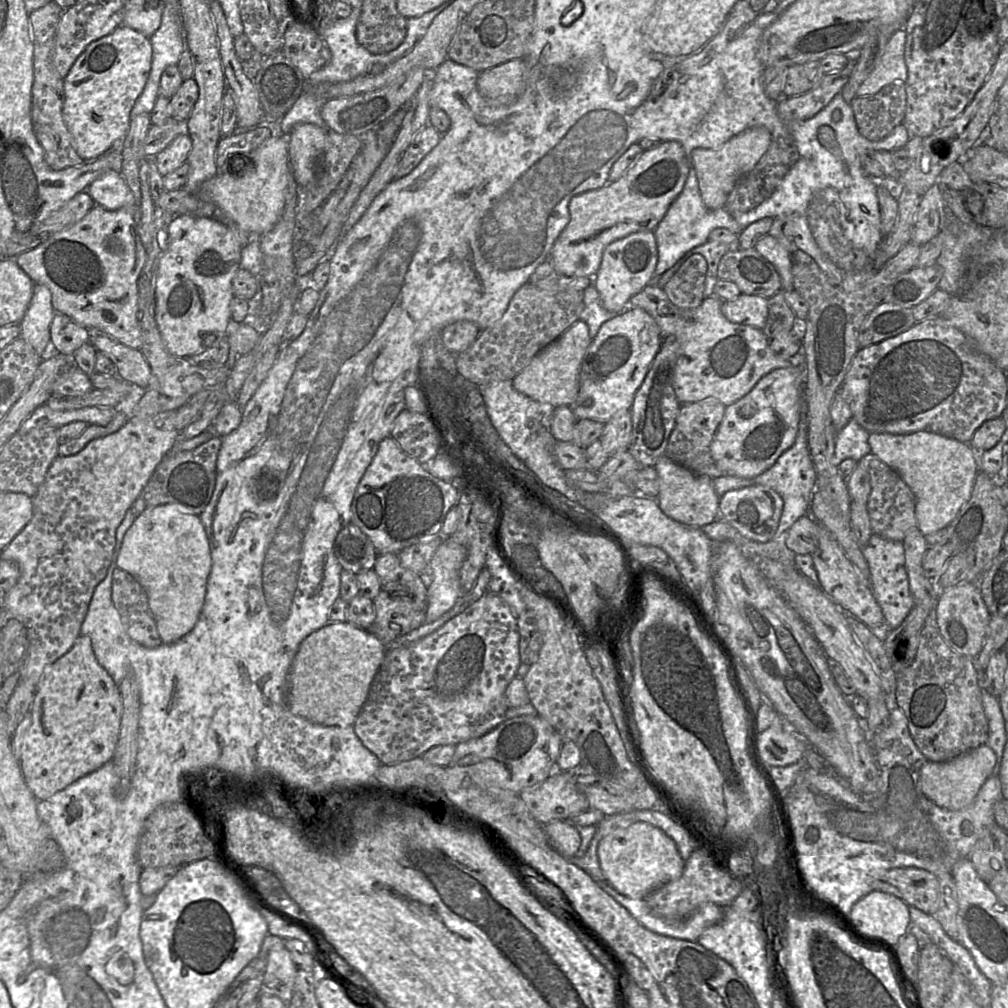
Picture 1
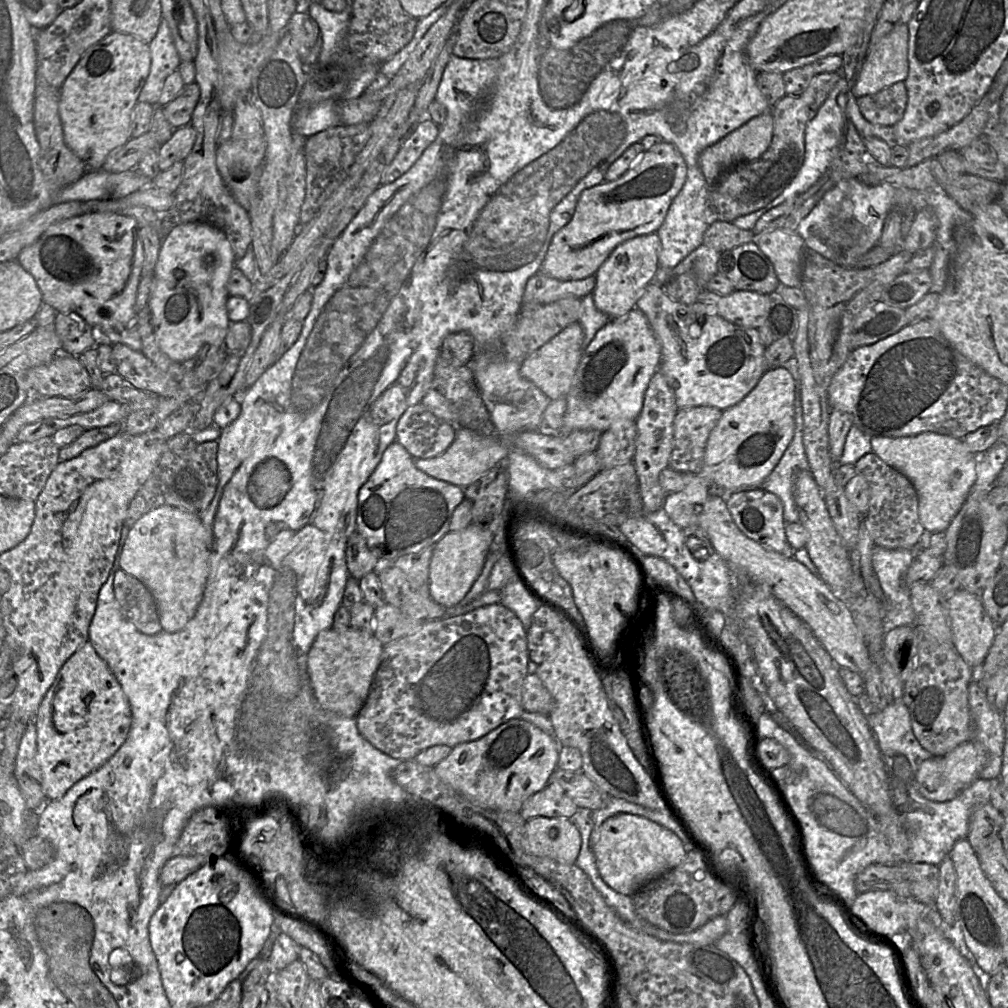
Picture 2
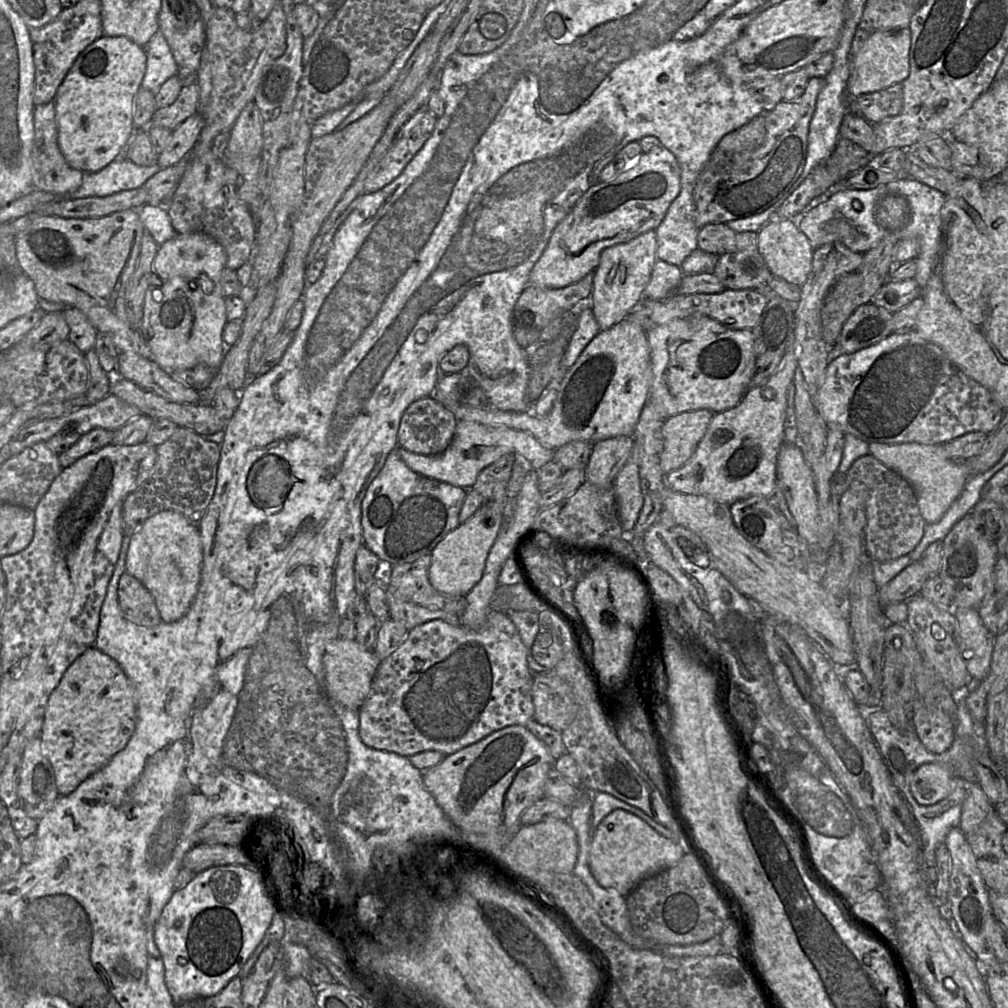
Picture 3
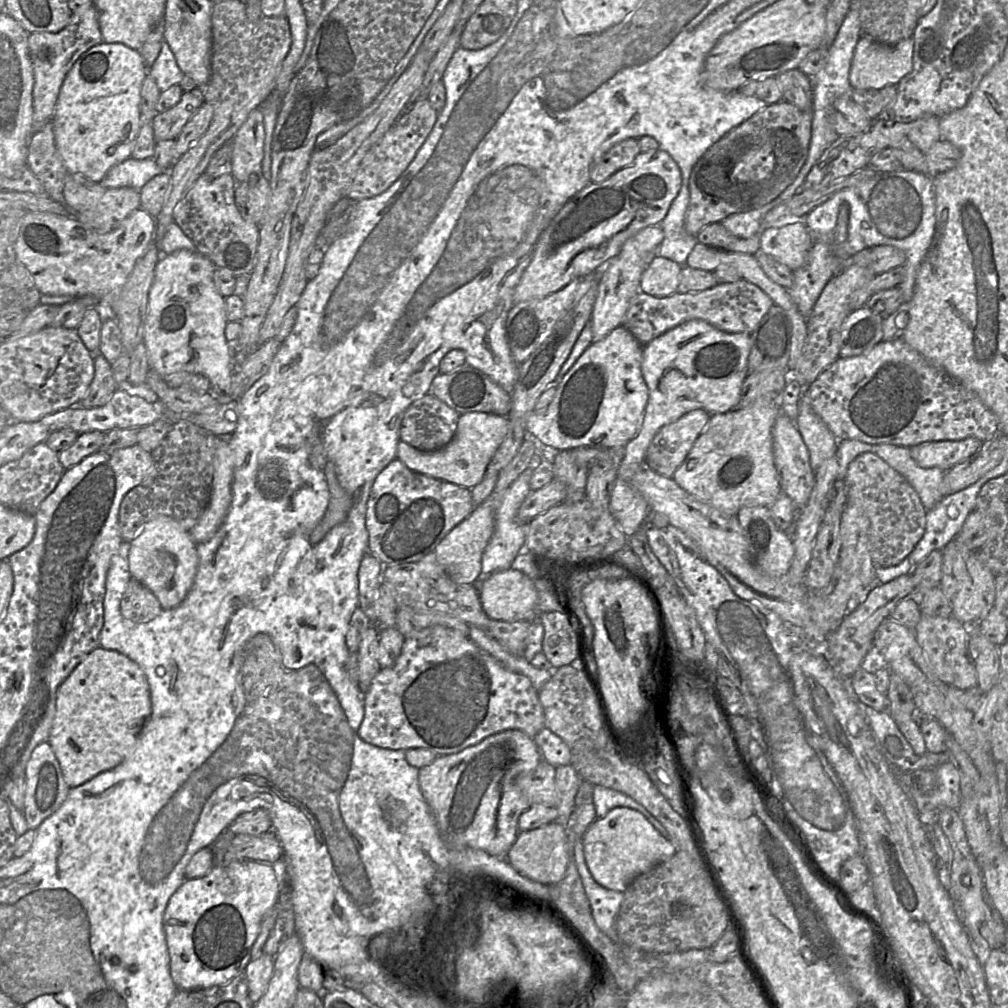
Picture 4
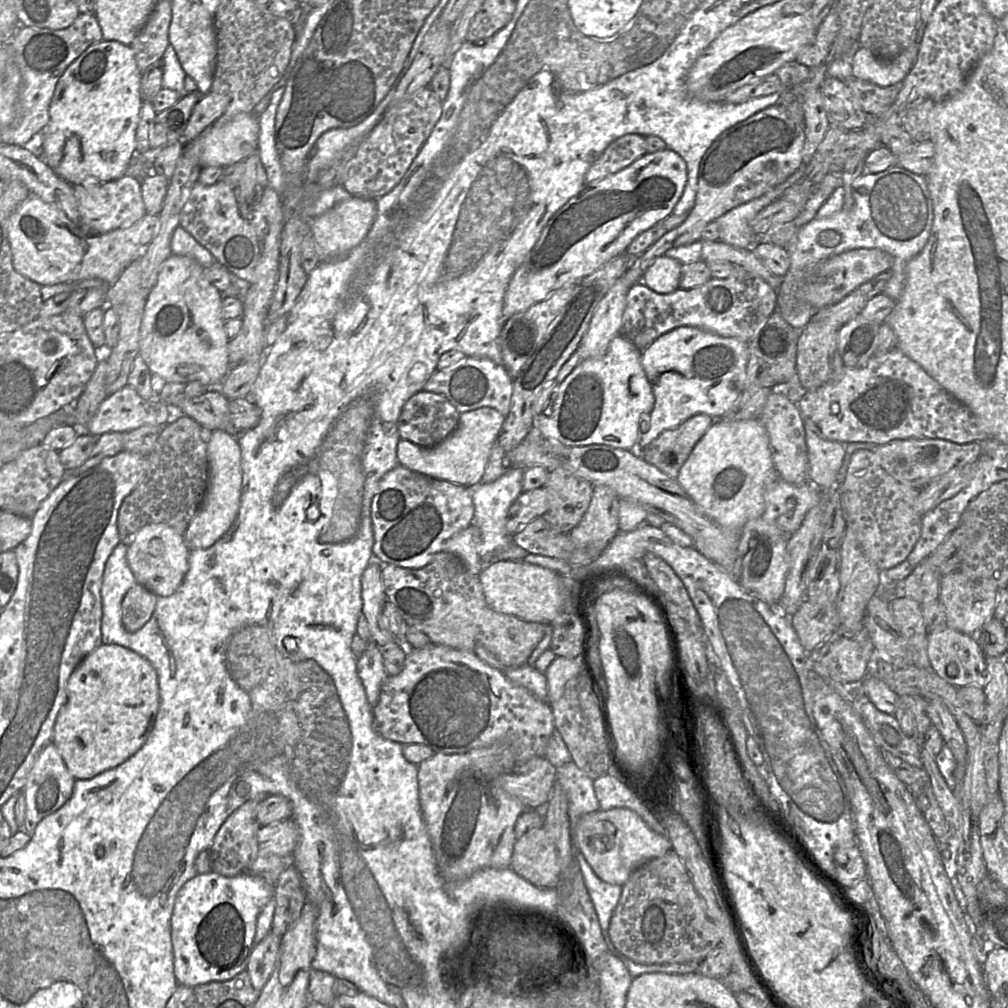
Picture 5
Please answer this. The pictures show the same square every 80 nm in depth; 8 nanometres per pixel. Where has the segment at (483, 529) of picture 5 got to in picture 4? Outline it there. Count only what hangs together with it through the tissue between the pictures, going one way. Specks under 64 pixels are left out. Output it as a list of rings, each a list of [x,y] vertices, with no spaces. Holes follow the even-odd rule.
[[[529,466],[504,492],[495,517],[494,533],[486,546],[482,556],[482,570],[474,585],[480,594],[480,585],[493,573],[511,568],[514,558],[525,549],[527,524],[517,521],[517,512],[521,504],[531,492],[530,479],[534,469]]]

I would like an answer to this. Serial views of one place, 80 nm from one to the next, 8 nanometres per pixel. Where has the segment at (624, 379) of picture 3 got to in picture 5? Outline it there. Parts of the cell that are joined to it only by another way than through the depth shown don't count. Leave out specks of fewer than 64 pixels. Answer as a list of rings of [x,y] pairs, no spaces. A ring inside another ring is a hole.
[[[622,334],[610,342],[605,355],[585,359],[558,385],[549,415],[534,417],[542,437],[566,446],[609,445],[634,451],[640,438],[640,421],[654,407],[652,386],[641,365],[640,351]]]

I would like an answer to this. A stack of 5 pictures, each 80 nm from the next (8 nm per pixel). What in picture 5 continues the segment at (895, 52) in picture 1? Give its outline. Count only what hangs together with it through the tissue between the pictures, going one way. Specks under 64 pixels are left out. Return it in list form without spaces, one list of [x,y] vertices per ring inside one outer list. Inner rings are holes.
[[[910,44],[892,59],[882,59],[865,47],[858,47],[853,56],[853,77],[886,87],[902,82],[912,69],[919,48]]]

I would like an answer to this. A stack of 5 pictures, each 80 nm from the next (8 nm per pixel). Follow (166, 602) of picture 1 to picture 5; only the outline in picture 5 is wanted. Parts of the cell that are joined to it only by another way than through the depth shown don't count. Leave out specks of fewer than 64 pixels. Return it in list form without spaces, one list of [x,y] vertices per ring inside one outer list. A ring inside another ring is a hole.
[[[150,523],[133,537],[127,549],[127,562],[140,585],[158,597],[166,597],[183,582],[189,568],[189,553],[181,533],[164,523]]]

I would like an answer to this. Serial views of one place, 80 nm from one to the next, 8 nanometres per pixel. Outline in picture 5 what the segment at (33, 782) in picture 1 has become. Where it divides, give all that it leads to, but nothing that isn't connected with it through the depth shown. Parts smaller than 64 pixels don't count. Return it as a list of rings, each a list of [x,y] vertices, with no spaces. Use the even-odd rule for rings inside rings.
[[[101,644],[70,675],[67,698],[53,730],[53,743],[75,780],[114,768],[145,743],[160,706],[158,676],[151,663],[129,648]]]

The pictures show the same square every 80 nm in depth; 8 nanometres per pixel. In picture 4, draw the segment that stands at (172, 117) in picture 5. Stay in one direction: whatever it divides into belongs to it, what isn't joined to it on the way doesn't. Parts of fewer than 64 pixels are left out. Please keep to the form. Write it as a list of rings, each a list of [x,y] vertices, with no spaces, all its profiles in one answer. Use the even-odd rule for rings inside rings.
[[[196,87],[183,92],[180,101],[172,108],[156,113],[151,120],[155,141],[176,140],[203,103],[204,91]]]

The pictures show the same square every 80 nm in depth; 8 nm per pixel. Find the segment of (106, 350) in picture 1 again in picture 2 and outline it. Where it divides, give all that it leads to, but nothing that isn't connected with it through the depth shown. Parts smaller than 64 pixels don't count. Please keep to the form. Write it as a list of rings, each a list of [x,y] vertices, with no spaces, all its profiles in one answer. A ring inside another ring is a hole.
[[[112,344],[112,354],[116,362],[116,373],[137,389],[165,397],[178,394],[178,383],[157,368],[142,352],[124,344]]]

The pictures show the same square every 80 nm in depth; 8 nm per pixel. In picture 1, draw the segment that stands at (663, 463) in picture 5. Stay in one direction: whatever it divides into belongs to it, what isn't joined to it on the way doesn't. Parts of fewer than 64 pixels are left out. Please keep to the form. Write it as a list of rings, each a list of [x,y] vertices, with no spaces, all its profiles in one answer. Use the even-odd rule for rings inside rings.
[[[709,399],[700,402],[682,404],[676,419],[668,445],[666,455],[679,465],[691,470],[692,472],[712,479],[723,476],[712,458],[710,445],[714,435],[721,423],[726,406],[716,399]]]

